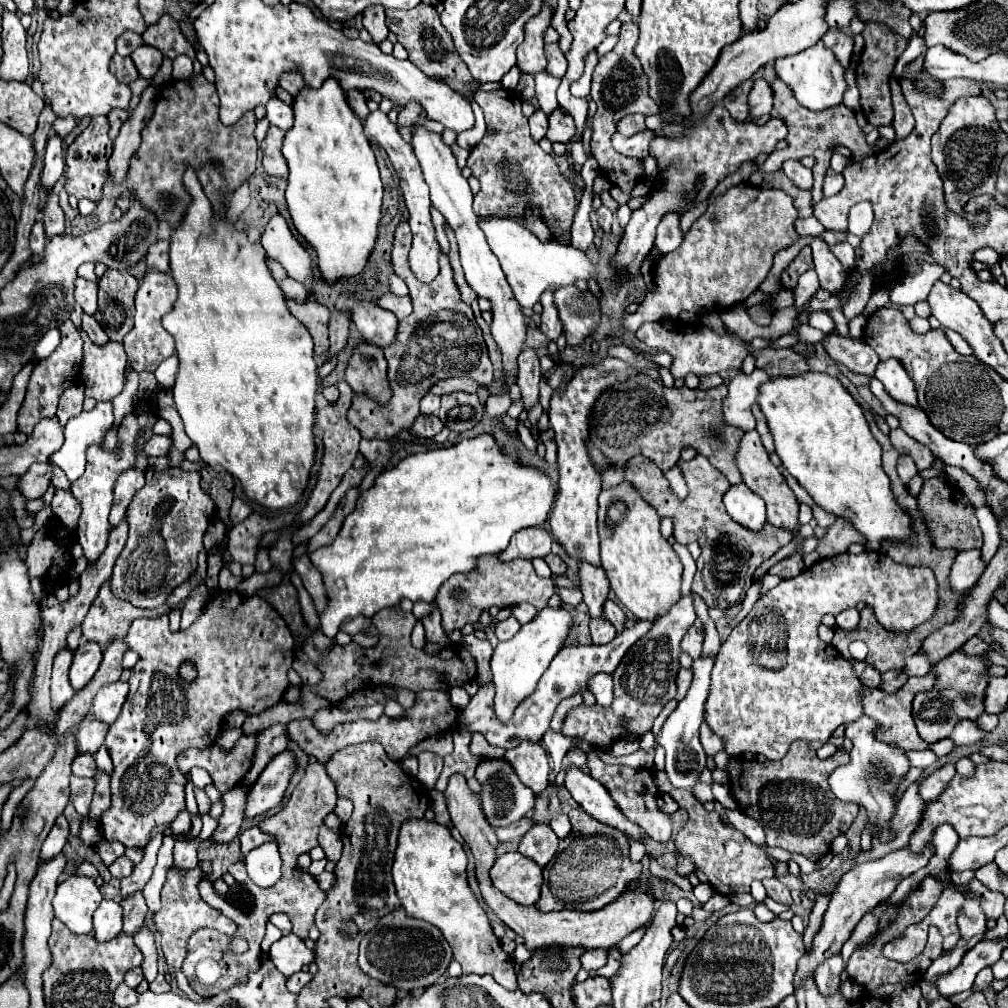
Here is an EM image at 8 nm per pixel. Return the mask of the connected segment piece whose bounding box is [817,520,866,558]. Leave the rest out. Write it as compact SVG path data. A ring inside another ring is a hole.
M837 520L833 526L827 528L827 534L819 540L817 552L821 558L825 556L837 556L849 550L851 544L865 544L866 540L862 534L857 534L855 528L843 520Z

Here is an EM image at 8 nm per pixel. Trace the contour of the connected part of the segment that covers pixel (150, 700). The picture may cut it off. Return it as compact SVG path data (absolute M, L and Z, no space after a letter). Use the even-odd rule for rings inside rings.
M231 590L231 592L219 592L219 594L211 596L211 600L205 604L201 616L199 616L187 630L171 632L171 630L169 630L169 616L167 616L167 614L163 614L163 616L155 618L155 620L149 620L149 618L137 618L137 620L133 620L133 624L131 624L131 628L129 628L129 632L127 632L127 644L129 644L131 650L139 652L139 658L141 658L145 664L135 664L135 666L133 666L133 672L131 672L131 678L129 678L131 690L129 690L129 696L127 696L127 702L123 704L123 710L121 710L121 714L119 714L119 718L111 724L111 728L109 728L109 732L107 732L107 738L105 738L105 746L109 748L109 756L111 756L111 760L113 760L113 774L111 774L111 800L113 800L113 802L111 802L111 808L101 816L101 828L103 828L103 838L105 838L105 840L119 840L119 842L123 842L125 846L145 848L145 844L149 842L149 832L151 832L151 828L163 826L163 824L171 824L171 822L177 818L177 814L179 814L181 810L185 810L185 784L187 784L187 774L181 772L181 770L177 768L177 756L179 756L183 750L187 750L187 748L197 748L197 750L201 750L201 748L207 748L209 744L213 744L215 738L217 738L217 734L219 734L219 730L221 730L221 722L223 722L223 718L225 718L229 712L233 712L233 710L243 710L243 712L247 712L247 714L259 714L259 712L263 712L265 708L273 706L273 704L283 696L283 692L285 692L287 686L289 686L287 672L289 672L289 668L291 668L291 664L293 664L293 636L291 636L291 632L289 632L285 620L283 620L283 618L277 614L277 610L275 610L271 604L267 604L263 598L259 598L259 596L247 598L247 596L239 594L237 590ZM183 660L191 660L191 662L197 666L197 678L191 680L189 684L187 684L187 682L181 682L181 678L179 678L179 666L183 664Z

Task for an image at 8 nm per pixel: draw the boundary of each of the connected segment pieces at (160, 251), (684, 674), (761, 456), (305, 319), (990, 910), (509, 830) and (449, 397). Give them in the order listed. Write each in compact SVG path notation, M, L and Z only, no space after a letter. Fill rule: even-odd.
M157 240L153 248L149 248L145 260L151 270L169 272L169 240Z
M681 668L679 674L677 674L677 696L675 700L683 700L687 690L689 690L689 684L691 684L691 670L685 670Z
M757 430L753 432L747 432L741 440L741 446L739 446L739 452L737 452L737 466L743 474L743 482L755 492L759 494L765 504L767 504L767 522L775 528L785 528L789 532L795 532L799 528L799 502L795 498L795 494L791 492L791 488L787 486L785 478L781 476L781 472L777 470L777 466L771 464L769 460L769 454L765 450L765 446L761 444L761 438L757 434Z
M285 298L289 312L303 322L303 326L311 332L315 340L315 356L325 356L329 350L329 338L327 338L327 320L329 310L319 302L295 302L293 298Z
M975 878L971 880L969 888L973 892L977 892L981 896L981 906L983 906L983 912L991 918L999 918L1003 914L1003 904L1005 904L1005 896L1001 892L993 892L989 888L983 888L983 884Z
M523 818L523 820L517 820L517 824L509 824L509 826L505 826L505 828L495 828L495 832L497 832L499 842L507 842L507 840L525 836L525 832L527 832L531 826L533 826L533 822L531 822L529 818Z
M453 392L441 396L439 420L453 432L471 430L483 416L483 406L479 404L477 394Z

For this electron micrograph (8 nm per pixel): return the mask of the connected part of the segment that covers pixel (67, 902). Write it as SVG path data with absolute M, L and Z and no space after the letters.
M69 876L57 886L53 898L55 916L75 934L91 932L91 918L103 896L93 878Z

